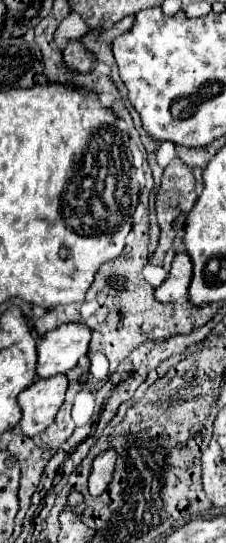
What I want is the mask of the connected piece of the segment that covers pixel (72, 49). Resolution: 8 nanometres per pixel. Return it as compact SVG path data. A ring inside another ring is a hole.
M73 39L65 45L63 49L63 59L67 63L69 69L73 71L79 71L79 73L91 73L93 71L93 65L97 61L95 53L91 53L81 39Z

